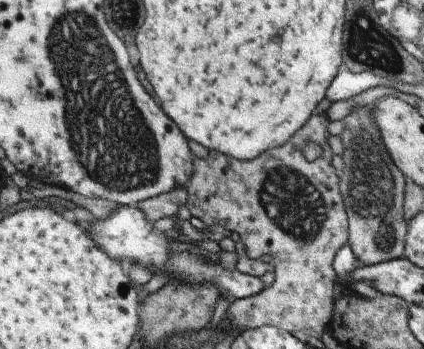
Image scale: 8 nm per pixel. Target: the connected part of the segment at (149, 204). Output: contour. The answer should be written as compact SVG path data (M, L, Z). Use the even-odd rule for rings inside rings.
M176 187L172 191L143 200L134 207L138 207L146 215L146 219L152 223L162 217L174 217L180 211L180 207L186 204L186 199L186 187Z

